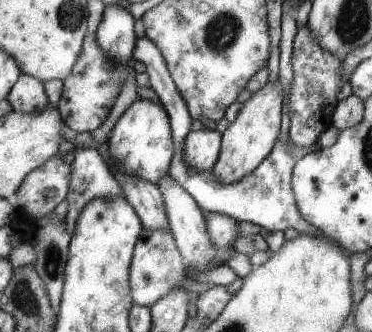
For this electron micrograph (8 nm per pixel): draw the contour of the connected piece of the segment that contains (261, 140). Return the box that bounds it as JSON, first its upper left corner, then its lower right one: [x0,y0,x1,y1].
[210,82,282,184]

